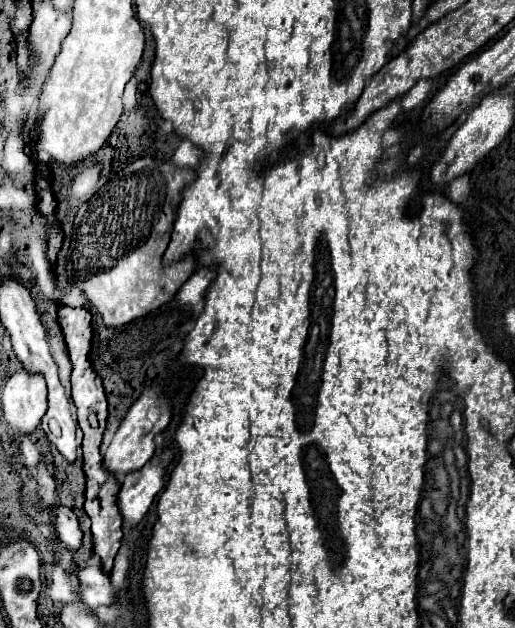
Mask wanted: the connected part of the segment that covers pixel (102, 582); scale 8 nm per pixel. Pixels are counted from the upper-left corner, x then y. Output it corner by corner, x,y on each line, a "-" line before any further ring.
84,567
78,571
78,595
84,605
90,609
100,605
112,605
116,601
116,593
112,591
110,577
100,567

